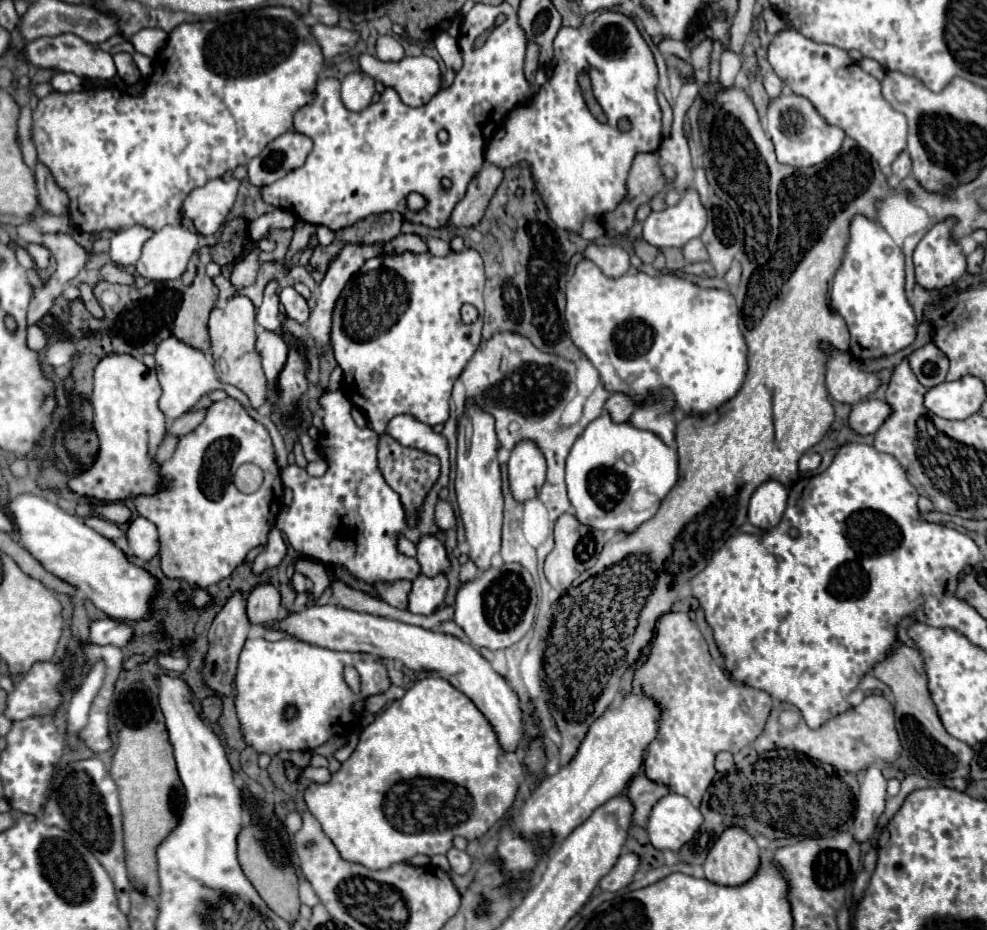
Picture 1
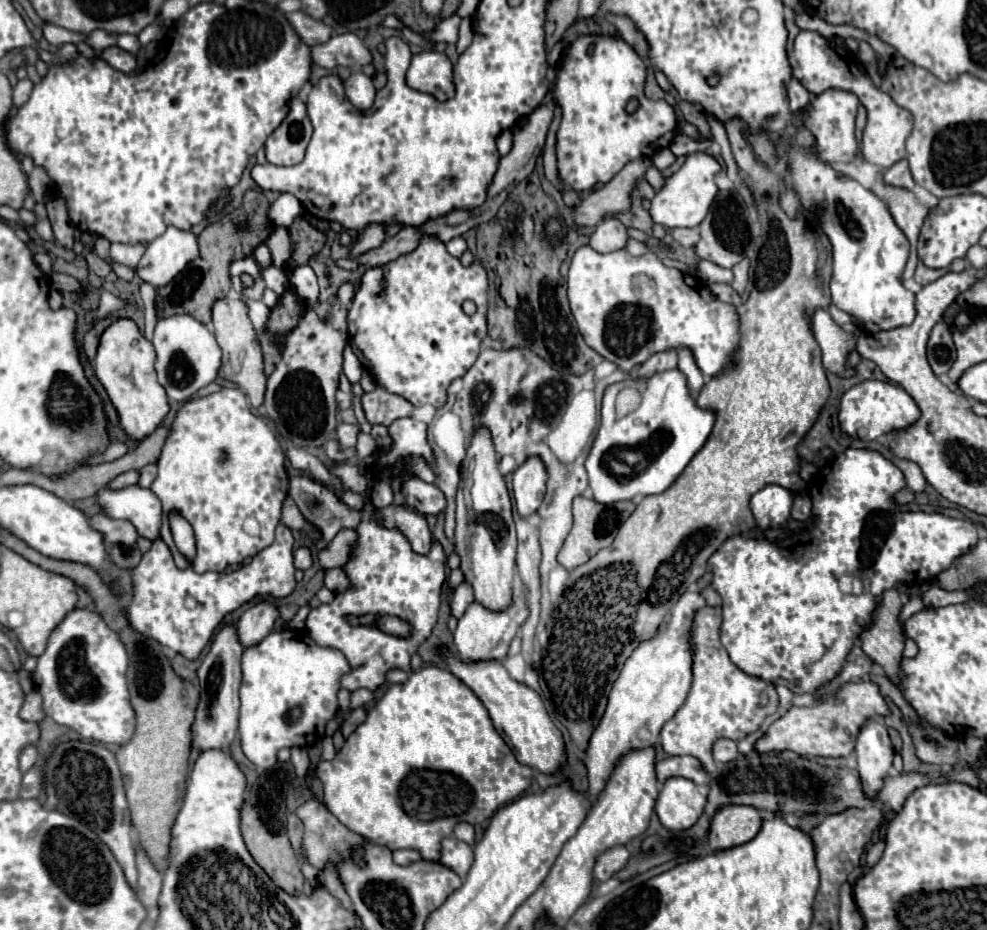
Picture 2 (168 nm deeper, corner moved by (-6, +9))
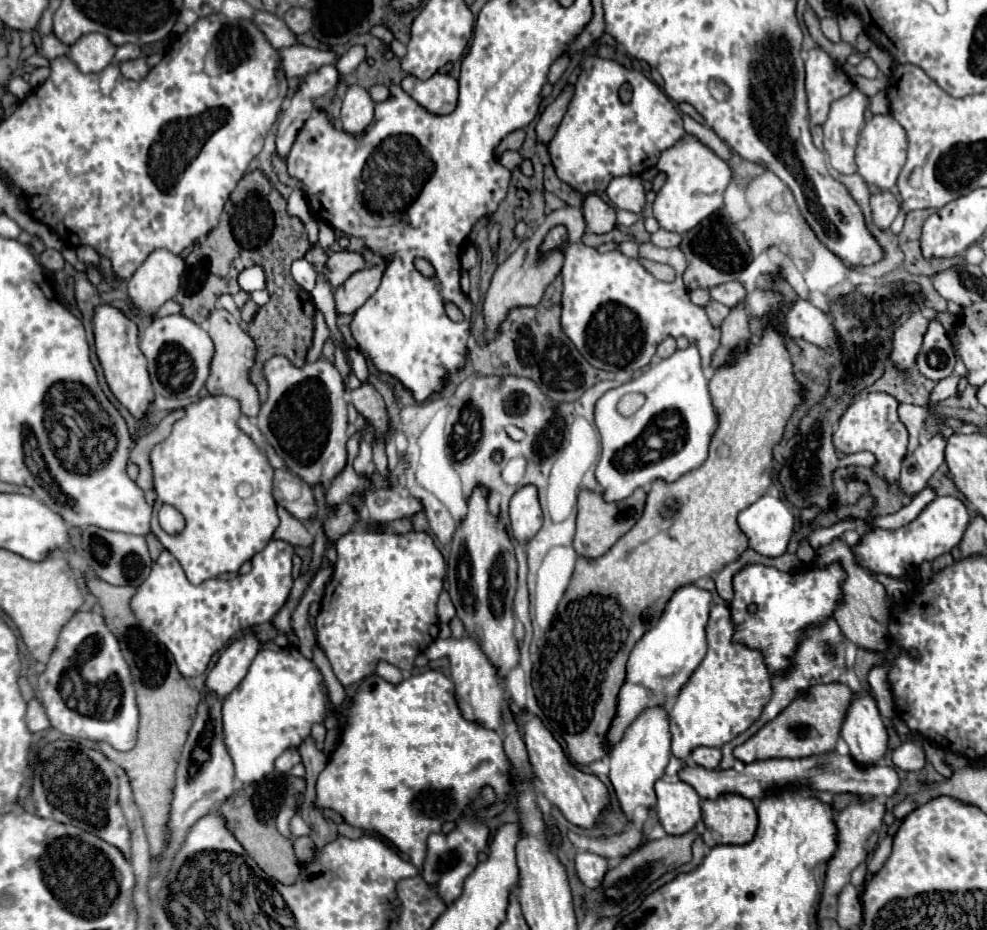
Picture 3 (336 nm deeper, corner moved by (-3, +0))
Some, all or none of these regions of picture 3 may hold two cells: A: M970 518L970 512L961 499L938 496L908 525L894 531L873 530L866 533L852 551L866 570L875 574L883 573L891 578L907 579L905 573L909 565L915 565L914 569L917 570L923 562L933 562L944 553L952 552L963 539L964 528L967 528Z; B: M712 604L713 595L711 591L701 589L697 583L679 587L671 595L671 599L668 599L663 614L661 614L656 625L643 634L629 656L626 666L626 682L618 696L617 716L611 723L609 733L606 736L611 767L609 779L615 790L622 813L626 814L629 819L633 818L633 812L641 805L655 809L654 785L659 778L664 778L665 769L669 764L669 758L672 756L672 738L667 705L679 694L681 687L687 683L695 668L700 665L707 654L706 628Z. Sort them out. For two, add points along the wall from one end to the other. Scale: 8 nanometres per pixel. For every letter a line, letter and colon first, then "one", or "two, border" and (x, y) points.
A: one
B: two, border (666, 706), (663, 704), (647, 706), (624, 729), (620, 738), (609, 751)

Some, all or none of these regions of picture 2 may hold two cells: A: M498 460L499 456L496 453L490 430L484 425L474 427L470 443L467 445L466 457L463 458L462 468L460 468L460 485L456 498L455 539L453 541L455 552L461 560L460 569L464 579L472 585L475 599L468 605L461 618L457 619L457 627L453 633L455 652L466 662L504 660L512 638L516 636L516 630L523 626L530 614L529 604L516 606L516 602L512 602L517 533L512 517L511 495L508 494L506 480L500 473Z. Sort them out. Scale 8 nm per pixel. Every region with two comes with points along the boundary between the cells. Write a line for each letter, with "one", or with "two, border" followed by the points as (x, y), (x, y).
A: two, border (475, 600), (491, 609), (502, 609), (511, 601)

